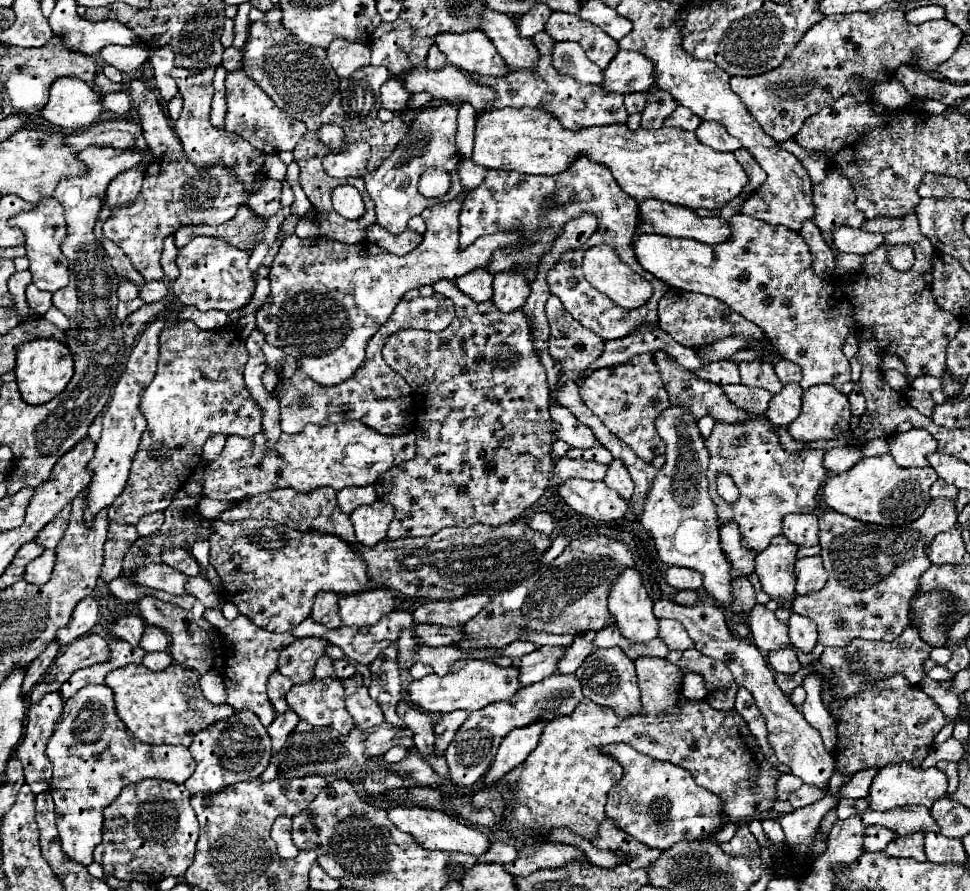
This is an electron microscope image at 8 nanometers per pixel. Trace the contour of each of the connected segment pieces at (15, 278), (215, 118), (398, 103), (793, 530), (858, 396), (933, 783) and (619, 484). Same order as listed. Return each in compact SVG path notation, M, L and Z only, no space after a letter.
M22 271L22 273L14 273L8 281L8 287L10 287L10 293L14 295L14 309L22 315L22 319L26 317L32 317L34 311L28 307L26 303L26 287L32 283L32 275L30 271Z
M218 67L216 69L216 75L214 75L214 99L212 99L212 113L210 113L210 123L216 129L224 129L224 117L226 117L224 77L226 77L224 67Z
M390 77L382 87L380 87L380 97L382 97L382 107L388 111L400 111L404 109L406 101L410 99L410 93L404 91L404 85L400 79Z
M786 515L784 517L784 535L788 541L796 543L798 547L810 547L818 543L818 517L810 515Z
M854 387L854 391L848 395L848 399L850 399L850 407L852 407L852 415L862 415L864 413L864 409L866 409L866 401L864 401L864 397L862 397L862 393L860 393L860 389L858 387Z
M896 763L896 765L886 765L878 769L878 775L872 781L870 787L870 809L874 811L890 811L894 807L904 807L904 805L924 805L932 807L936 799L940 799L946 793L948 781L946 775L932 767L932 769L922 769L922 767L912 767L910 763Z
M614 459L610 465L608 465L608 473L604 477L604 483L612 489L614 489L620 497L628 499L632 497L632 489L628 483L632 483L630 479L630 473L628 469L624 467L624 463L620 463L620 459Z

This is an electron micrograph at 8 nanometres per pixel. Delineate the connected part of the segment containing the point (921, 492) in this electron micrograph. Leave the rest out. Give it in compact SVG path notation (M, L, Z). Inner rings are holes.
M892 455L862 457L850 471L832 475L824 485L824 501L836 511L852 519L876 525L904 525L916 521L930 503L930 487L938 479L932 467L904 469L898 467Z

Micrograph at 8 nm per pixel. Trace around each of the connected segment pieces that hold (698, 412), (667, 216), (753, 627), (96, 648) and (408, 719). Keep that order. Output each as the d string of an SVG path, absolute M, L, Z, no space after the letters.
M656 351L654 359L656 359L656 365L658 365L658 371L662 373L662 381L666 385L668 395L670 395L670 403L672 405L684 405L684 407L688 407L688 411L692 411L692 415L694 415L696 421L702 419L704 415L710 415L710 417L714 417L720 423L740 423L740 421L744 423L750 417L754 417L754 415L746 413L744 409L738 409L734 403L730 403L730 399L724 395L724 391L722 391L720 385L698 379L688 369L680 367L680 363L676 363L676 359L664 355L664 351Z
M646 199L640 203L640 219L648 221L656 233L666 235L666 237L688 237L688 239L696 239L700 243L706 245L718 245L724 243L732 237L732 229L730 223L726 219L720 217L698 217L692 209L684 209L680 205L670 205L670 203L662 203L658 199Z
M756 605L746 617L746 623L754 635L754 645L760 651L768 653L776 649L786 649L790 645L788 625L780 623L774 611L768 611L764 605Z
M92 633L92 635L84 635L76 639L74 643L70 643L58 653L56 661L48 667L46 675L34 687L34 691L30 693L32 703L40 701L46 693L58 691L60 685L66 683L74 671L96 665L96 663L104 663L108 659L110 659L110 649L106 639L102 639L100 635Z
M402 699L398 705L398 717L404 721L408 729L412 729L414 745L422 757L432 757L432 755L442 757L444 755L442 751L436 751L434 747L434 741L436 741L434 725L440 721L440 715L420 711L418 707L412 707L412 703Z

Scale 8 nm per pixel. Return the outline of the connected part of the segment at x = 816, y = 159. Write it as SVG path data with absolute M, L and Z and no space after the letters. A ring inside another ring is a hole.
M784 141L778 143L778 146L786 151L790 151L792 155L796 155L802 165L808 169L812 183L820 183L820 179L826 177L826 169L828 169L828 157L826 151L808 151L804 147L800 147L796 141Z

